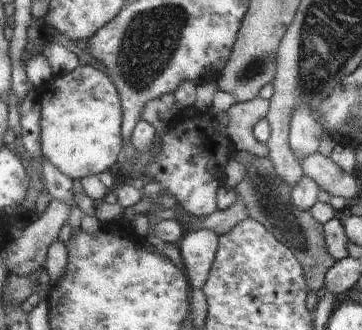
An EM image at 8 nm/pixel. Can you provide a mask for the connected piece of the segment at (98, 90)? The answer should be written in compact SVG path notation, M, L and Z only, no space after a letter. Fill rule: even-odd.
M90 65L77 66L67 75L56 75L37 88L41 92L42 148L44 156L71 179L85 179L100 172L110 171L121 161L123 149L123 108L121 96L113 80L103 71Z

